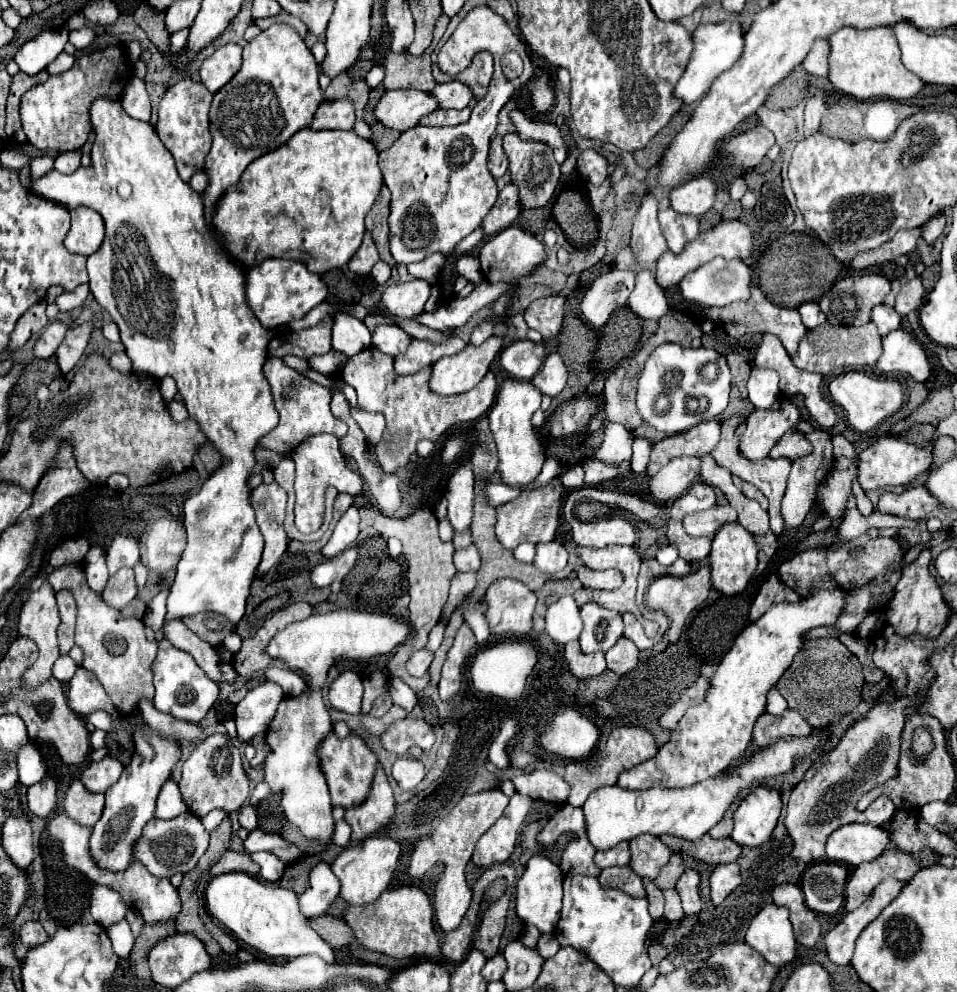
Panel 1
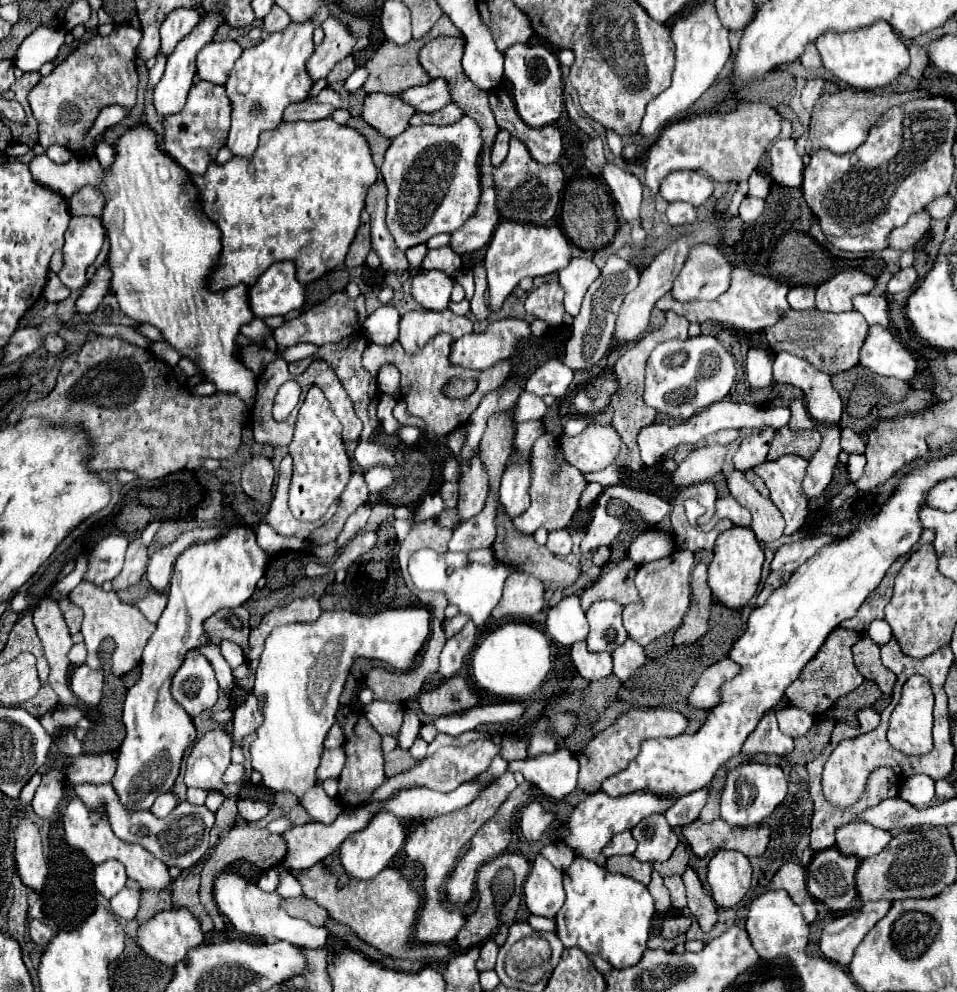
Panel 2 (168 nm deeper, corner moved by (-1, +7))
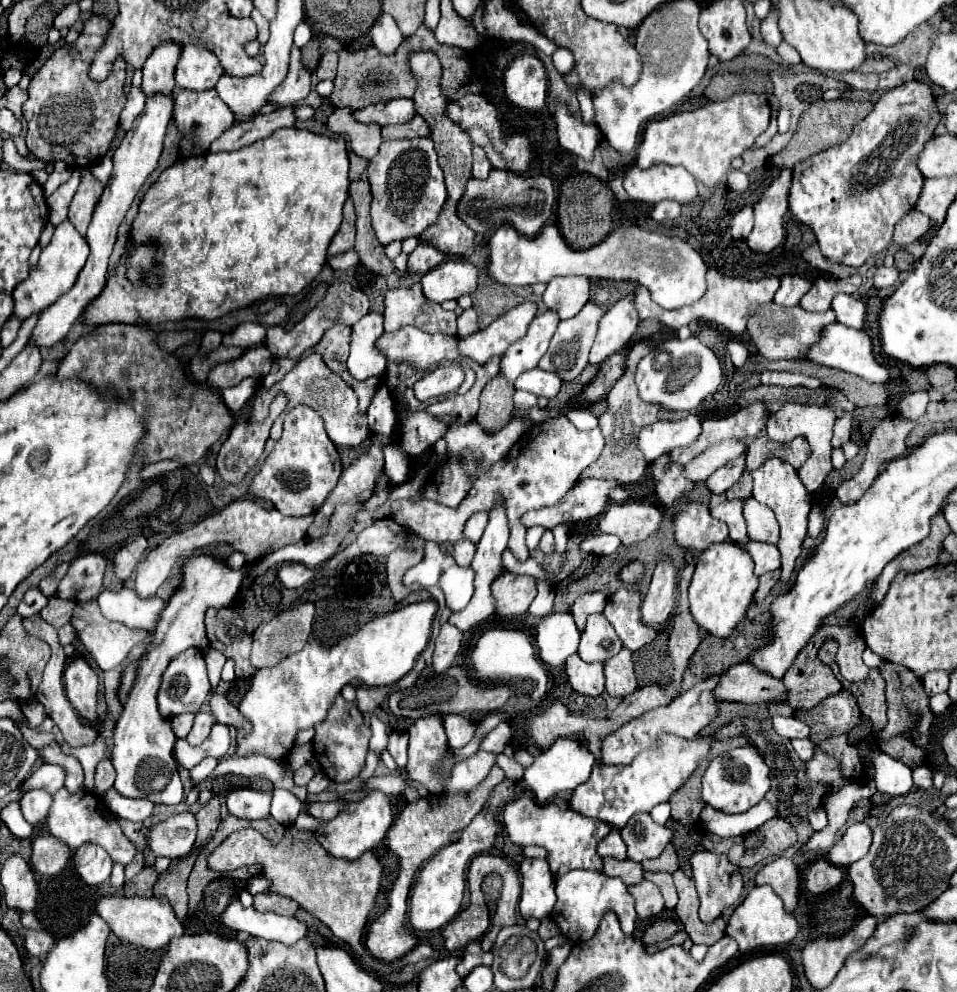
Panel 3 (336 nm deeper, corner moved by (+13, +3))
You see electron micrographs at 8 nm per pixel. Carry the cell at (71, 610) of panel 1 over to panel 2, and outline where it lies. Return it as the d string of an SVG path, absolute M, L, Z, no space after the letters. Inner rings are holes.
M60 599L58 605L60 605L60 611L62 611L64 619L66 619L66 625L68 625L70 633L72 635L78 633L80 631L80 623L82 623L82 609L78 605L74 605L70 599Z

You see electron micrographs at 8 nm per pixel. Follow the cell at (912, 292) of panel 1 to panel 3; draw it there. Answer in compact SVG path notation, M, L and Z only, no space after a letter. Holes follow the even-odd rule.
M878 267L874 273L874 287L876 289L886 289L892 287L898 281L898 269L896 267Z

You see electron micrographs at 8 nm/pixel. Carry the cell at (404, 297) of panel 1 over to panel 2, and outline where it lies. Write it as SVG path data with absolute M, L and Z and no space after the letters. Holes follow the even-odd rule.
M420 271L412 281L412 297L418 305L434 311L448 309L454 279L442 271Z

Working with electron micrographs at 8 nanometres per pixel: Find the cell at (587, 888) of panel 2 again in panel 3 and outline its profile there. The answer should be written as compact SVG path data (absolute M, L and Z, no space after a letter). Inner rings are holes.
M572 869L556 879L556 895L558 895L558 901L556 901L554 913L550 917L560 927L562 935L576 943L588 941L594 935L594 931L606 911L614 911L618 915L618 921L626 935L632 935L632 931L634 931L634 925L636 925L634 897L630 895L628 887L620 879L606 877L600 871Z

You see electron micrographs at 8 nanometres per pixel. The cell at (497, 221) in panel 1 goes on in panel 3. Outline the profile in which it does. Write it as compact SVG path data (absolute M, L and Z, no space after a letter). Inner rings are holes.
M430 241L420 243L408 259L408 271L410 273L426 273L430 269L434 269L436 265L440 265L446 259L446 253L440 253L440 249L434 249L434 245L430 245Z

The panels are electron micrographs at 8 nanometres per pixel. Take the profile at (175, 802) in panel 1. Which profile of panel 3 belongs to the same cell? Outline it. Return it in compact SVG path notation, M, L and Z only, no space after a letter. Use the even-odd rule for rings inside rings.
M110 789L104 795L104 803L106 803L106 807L114 815L124 817L128 821L138 821L138 823L144 823L152 815L152 811L154 811L154 803L150 803L146 799L128 799L128 797L122 797L114 789Z

